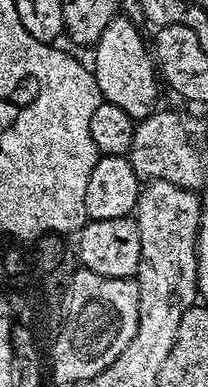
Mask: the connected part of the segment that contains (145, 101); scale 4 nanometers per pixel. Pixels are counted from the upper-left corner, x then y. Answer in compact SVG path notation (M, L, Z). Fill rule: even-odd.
M117 16L101 34L101 40L93 47L95 66L93 73L97 80L102 101L117 104L133 119L147 118L157 109L155 101L159 98L161 82L157 77L157 67L153 61L152 51L143 43L134 21L126 16Z

